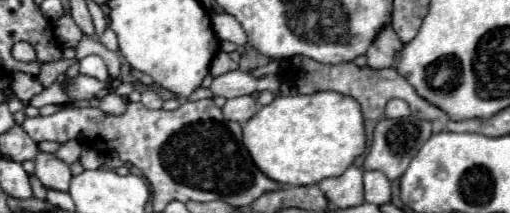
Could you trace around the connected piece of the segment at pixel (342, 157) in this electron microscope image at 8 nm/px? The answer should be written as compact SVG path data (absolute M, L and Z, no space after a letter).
M315 92L311 96L275 96L269 106L263 106L251 120L243 122L243 144L249 150L255 166L271 180L283 186L309 186L331 176L341 176L357 156L365 152L365 128L361 108L351 96L339 92Z

